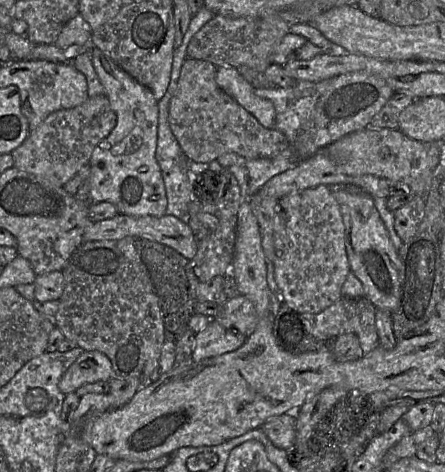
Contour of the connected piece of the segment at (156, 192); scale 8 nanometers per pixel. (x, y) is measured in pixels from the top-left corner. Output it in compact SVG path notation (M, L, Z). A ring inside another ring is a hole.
M98 48L89 50L94 69L116 114L115 127L94 148L90 158L90 201L111 202L119 214L164 216L167 195L156 159L158 137L158 100L152 91L132 78Z

